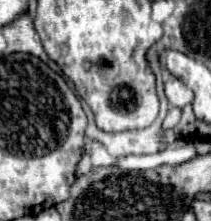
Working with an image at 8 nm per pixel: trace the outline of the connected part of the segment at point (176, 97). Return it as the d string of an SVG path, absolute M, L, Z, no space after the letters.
M169 76L169 80L165 82L165 96L171 106L179 106L179 108L193 102L193 92L175 76Z

